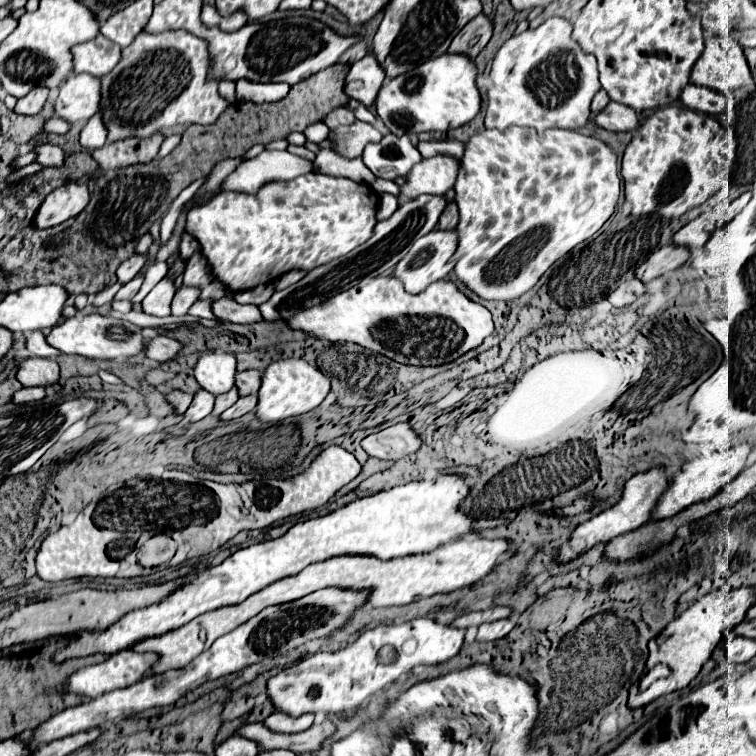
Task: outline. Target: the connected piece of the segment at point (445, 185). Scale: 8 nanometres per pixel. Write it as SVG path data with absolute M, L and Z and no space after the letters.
M430 157L422 159L406 177L406 183L400 185L398 201L406 203L418 195L444 195L452 189L458 173L458 159L454 157Z

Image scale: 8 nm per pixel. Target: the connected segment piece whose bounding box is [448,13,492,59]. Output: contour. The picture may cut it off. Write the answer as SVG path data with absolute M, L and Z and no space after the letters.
M480 13L470 23L464 25L464 29L452 41L448 53L460 53L470 59L476 59L476 55L486 47L490 37L492 37L492 23L484 13Z

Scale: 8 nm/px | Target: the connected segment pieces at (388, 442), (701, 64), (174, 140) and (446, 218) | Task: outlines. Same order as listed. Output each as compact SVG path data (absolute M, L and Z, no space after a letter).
M396 423L368 435L362 441L362 447L370 457L398 461L410 453L416 453L420 443L422 441L410 423Z
M710 37L706 49L694 63L690 83L706 85L712 91L728 93L750 79L750 69L742 55L742 47L732 37Z
M174 133L174 135L168 135L166 139L164 139L164 143L162 143L162 147L160 147L160 153L158 153L158 157L166 157L178 143L180 143L180 133Z
M450 201L440 215L440 221L438 221L436 229L450 231L450 229L456 229L456 225L458 225L458 209L454 207L454 201Z

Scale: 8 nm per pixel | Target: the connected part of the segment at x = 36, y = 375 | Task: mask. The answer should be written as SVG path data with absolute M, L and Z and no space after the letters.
M28 357L20 361L20 369L16 377L24 387L32 387L32 385L46 387L48 383L58 381L58 363L52 359Z

